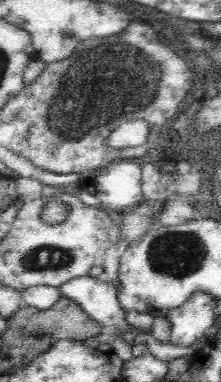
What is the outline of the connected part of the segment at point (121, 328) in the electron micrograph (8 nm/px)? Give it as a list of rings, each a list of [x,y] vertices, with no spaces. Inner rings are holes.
[[[84,276],[60,285],[59,289],[64,297],[76,301],[93,320],[101,324],[112,340],[118,337],[132,347],[134,341],[144,335],[144,330],[126,320],[128,311],[120,304],[118,288],[113,283]]]

